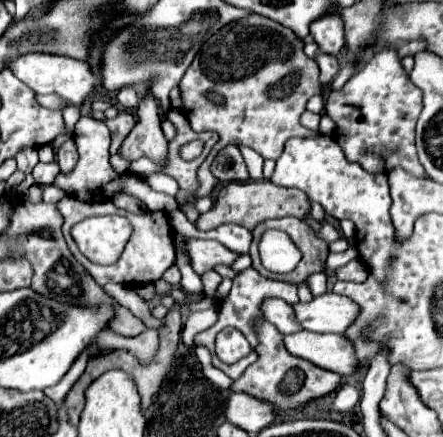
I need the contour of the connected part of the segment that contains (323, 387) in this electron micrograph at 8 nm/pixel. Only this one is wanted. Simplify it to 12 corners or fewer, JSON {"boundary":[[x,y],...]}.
{"boundary":[[254,325],[258,361],[232,391],[300,413],[342,375],[286,353],[282,333]]}

